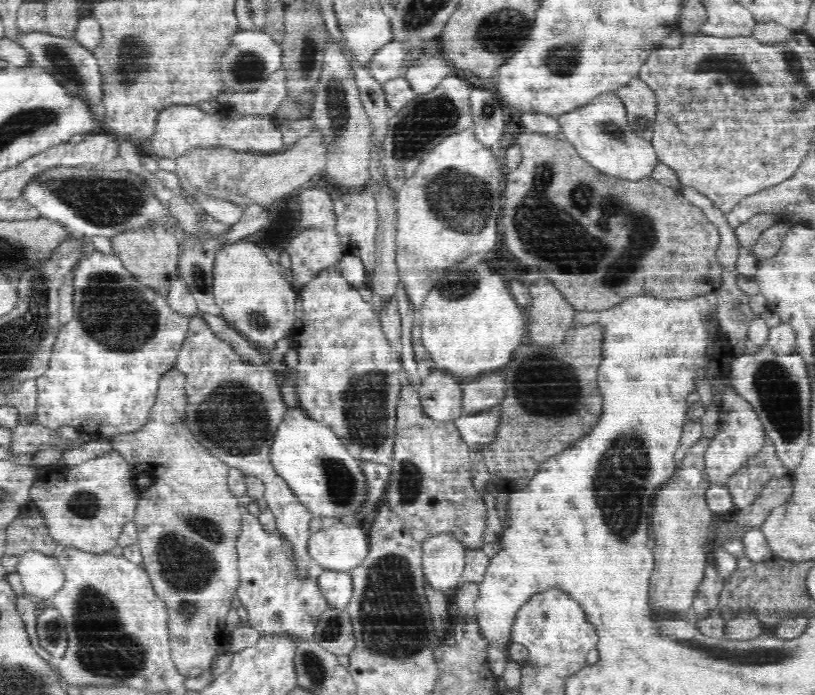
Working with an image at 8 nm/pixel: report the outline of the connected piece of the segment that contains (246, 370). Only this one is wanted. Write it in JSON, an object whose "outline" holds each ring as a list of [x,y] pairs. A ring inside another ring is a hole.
{"outline":[[[197,315],[189,319],[187,336],[178,355],[175,368],[181,370],[187,378],[185,384],[186,408],[184,410],[186,427],[188,427],[196,441],[202,444],[215,458],[222,460],[229,467],[262,479],[265,485],[263,496],[266,499],[267,506],[276,516],[275,529],[284,533],[284,536],[291,540],[295,547],[295,556],[299,558],[299,568],[306,570],[310,566],[311,560],[308,545],[310,537],[313,535],[309,530],[312,514],[298,500],[286,480],[278,475],[276,467],[272,465],[271,446],[280,424],[287,418],[287,410],[289,409],[282,400],[280,383],[276,375],[264,368],[245,363],[228,342],[217,337],[217,334],[205,321],[203,315]]]}

